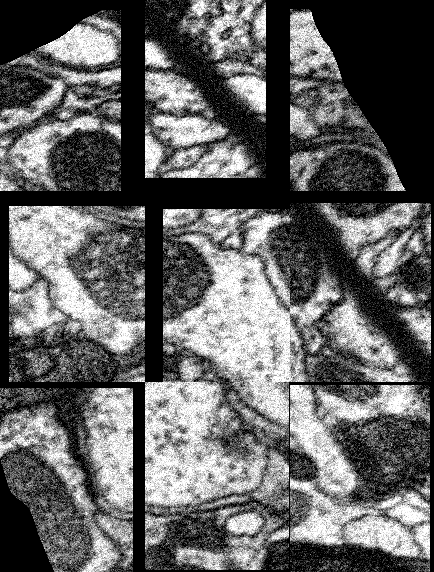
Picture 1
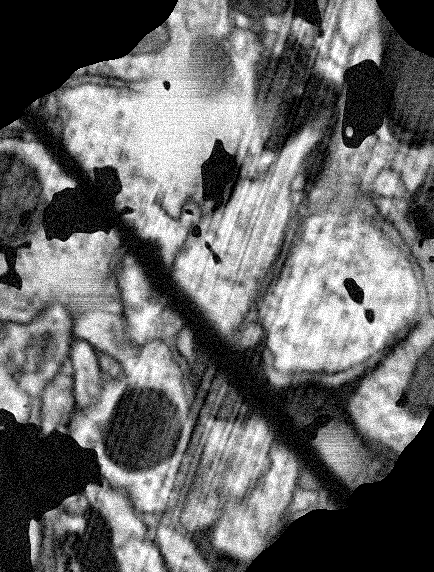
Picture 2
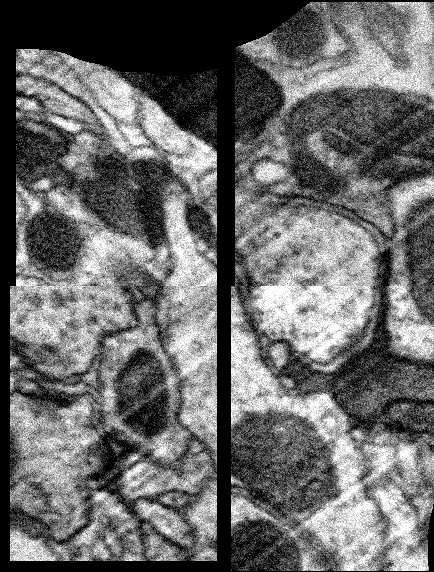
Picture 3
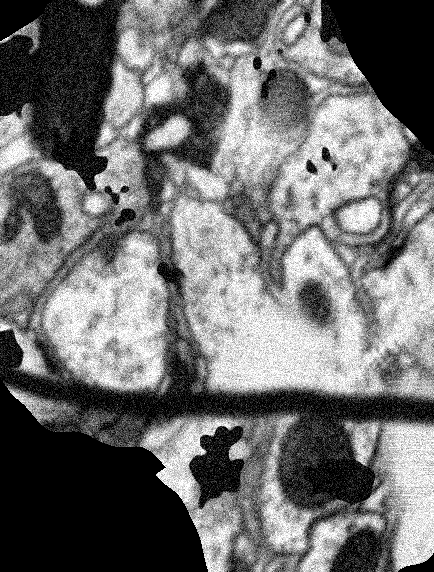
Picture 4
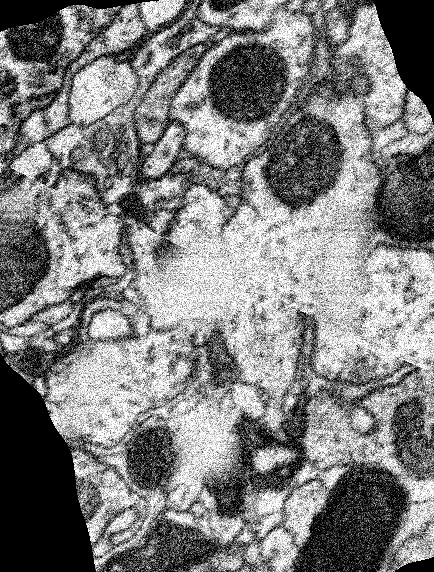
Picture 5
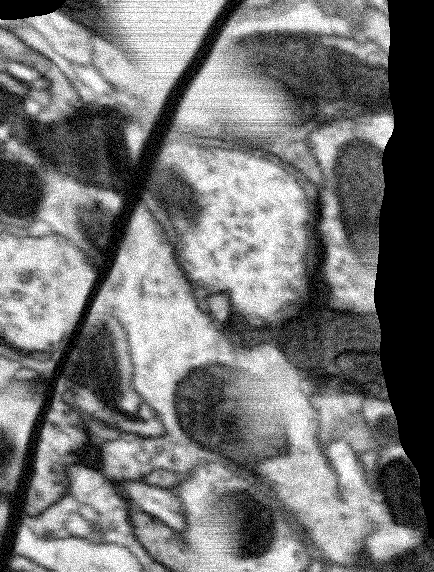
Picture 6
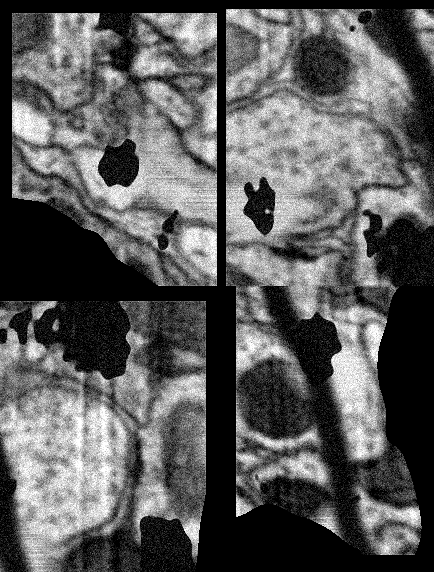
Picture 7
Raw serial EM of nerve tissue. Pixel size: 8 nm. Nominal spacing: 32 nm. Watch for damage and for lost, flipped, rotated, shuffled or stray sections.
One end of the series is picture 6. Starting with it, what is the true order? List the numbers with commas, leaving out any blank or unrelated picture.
6, 1, 3, 2, 7, 5, 4

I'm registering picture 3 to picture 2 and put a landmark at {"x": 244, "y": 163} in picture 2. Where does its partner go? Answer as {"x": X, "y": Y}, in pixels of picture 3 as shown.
{"x": 150, "y": 270}

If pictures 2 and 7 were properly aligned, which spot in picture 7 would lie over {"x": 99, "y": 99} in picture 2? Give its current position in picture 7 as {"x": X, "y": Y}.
{"x": 234, "y": 125}

